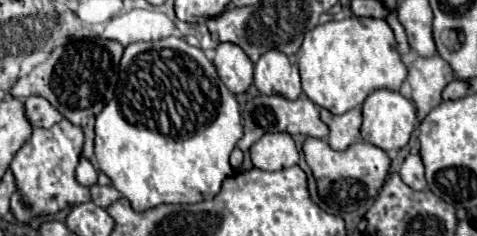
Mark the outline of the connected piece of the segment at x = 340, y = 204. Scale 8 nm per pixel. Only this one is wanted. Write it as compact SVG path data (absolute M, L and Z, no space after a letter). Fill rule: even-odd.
M306 137L302 151L304 151L306 163L312 169L312 175L316 179L316 189L318 189L320 199L334 213L350 213L352 209L366 207L370 201L376 199L378 189L382 187L382 183L386 181L386 177L390 173L388 155L382 149L378 149L366 141L358 141L344 151L334 151L324 139Z

